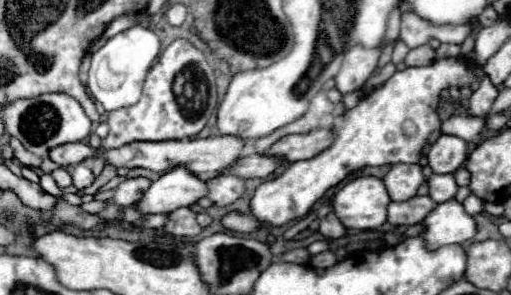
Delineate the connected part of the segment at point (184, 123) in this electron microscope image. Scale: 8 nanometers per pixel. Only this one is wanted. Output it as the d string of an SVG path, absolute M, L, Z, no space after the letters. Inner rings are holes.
M176 39L174 43L170 43L164 53L158 57L158 63L152 65L152 69L146 75L144 81L144 89L142 89L142 97L136 105L132 107L124 107L124 109L116 109L112 113L108 113L108 127L110 133L106 139L102 139L102 149L110 149L110 147L122 147L128 145L132 141L170 141L170 139L188 139L188 137L196 137L210 113L216 109L216 81L214 81L214 71L208 65L204 53L200 49L196 49L190 41L186 39ZM186 67L200 67L200 71L204 73L204 79L208 83L208 101L206 105L202 105L200 115L192 115L192 117L184 117L180 111L180 105L176 103L176 95L172 91L172 83L174 77L186 69Z

